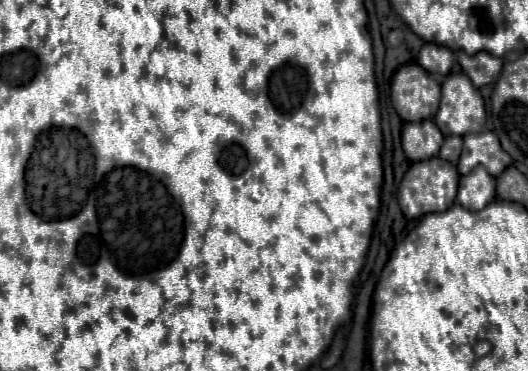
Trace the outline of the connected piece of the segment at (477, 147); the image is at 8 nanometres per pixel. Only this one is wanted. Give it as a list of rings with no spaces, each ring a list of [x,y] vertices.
[[[480,132],[464,136],[464,148],[458,162],[458,172],[468,174],[476,166],[484,166],[492,178],[502,174],[510,166],[510,156],[498,144],[494,132]]]

